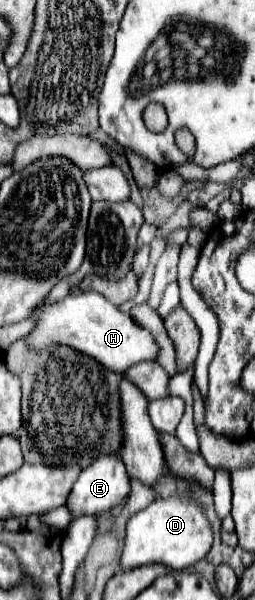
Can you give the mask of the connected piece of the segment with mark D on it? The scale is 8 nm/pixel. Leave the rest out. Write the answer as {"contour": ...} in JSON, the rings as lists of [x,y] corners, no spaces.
{"contour":[[[184,497],[156,499],[150,507],[132,515],[126,523],[124,549],[120,557],[120,567],[124,571],[142,567],[142,565],[166,565],[168,569],[180,571],[200,561],[212,545],[212,531],[208,519],[198,503]]]}

